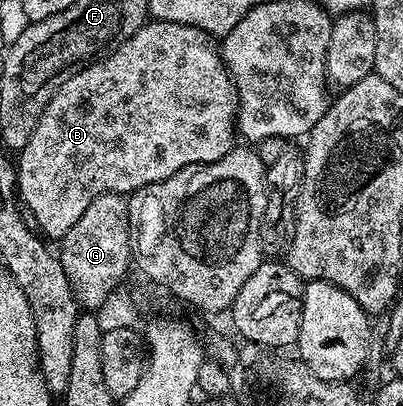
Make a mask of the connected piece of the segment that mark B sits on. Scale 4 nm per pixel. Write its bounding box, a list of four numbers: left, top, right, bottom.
[16,19,237,238]

